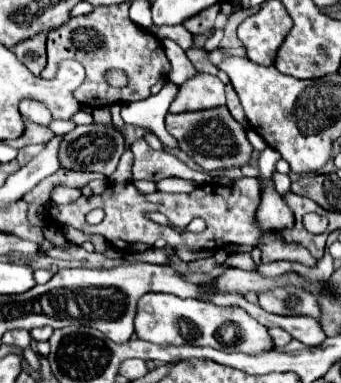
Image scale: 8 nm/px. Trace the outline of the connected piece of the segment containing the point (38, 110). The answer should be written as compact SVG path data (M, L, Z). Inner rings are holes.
M22 99L20 101L20 113L40 125L48 125L52 121L52 115L48 111L48 107L44 107L44 103L36 101L36 99Z

